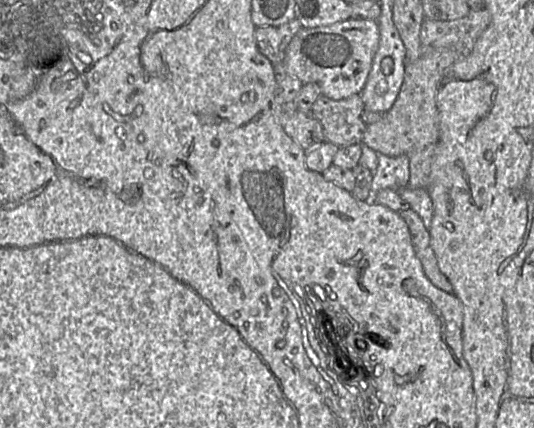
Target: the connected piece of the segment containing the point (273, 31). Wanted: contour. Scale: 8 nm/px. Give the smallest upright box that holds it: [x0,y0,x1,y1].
[254,19,301,73]

